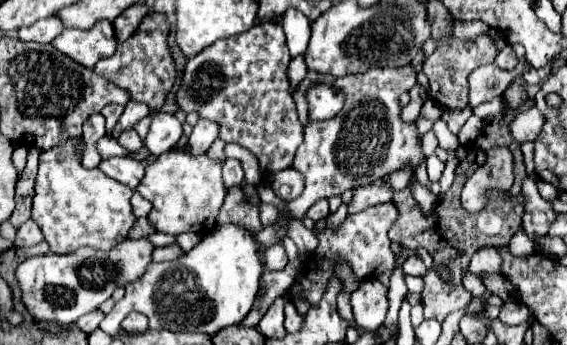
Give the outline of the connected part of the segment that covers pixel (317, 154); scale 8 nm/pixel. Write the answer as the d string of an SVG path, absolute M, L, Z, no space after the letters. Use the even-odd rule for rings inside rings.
M412 66L402 68L370 68L364 74L348 74L346 78L334 78L328 74L314 74L308 70L306 78L298 84L292 94L298 110L298 118L304 126L304 142L300 144L292 168L302 172L306 186L304 192L294 200L286 202L286 214L280 214L276 224L264 226L256 234L256 242L260 244L260 252L274 246L286 236L286 222L290 218L304 218L308 208L322 200L340 196L346 190L356 190L360 186L368 186L384 180L392 172L410 166L416 170L424 160L422 142L416 130L416 122L402 122L400 118L400 94L408 92L416 84L416 72ZM326 82L346 92L346 106L342 112L326 122L308 122L308 106L304 100L306 90L316 84Z

